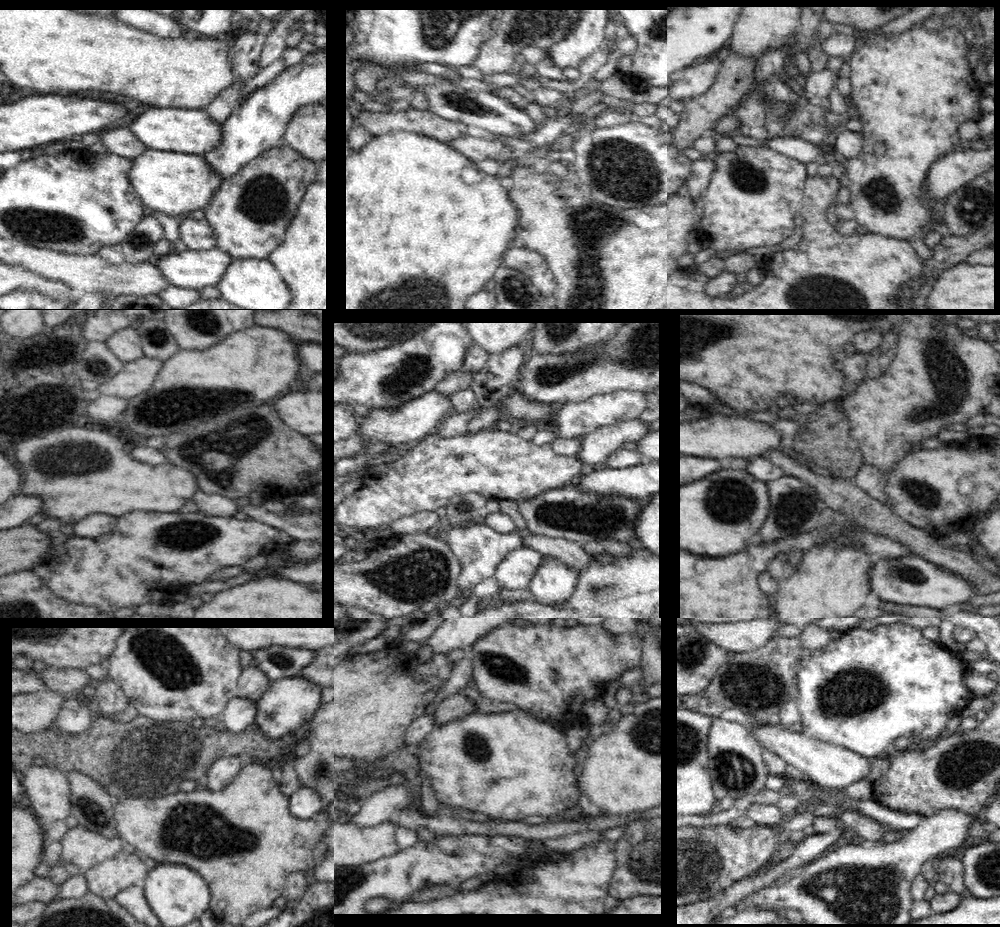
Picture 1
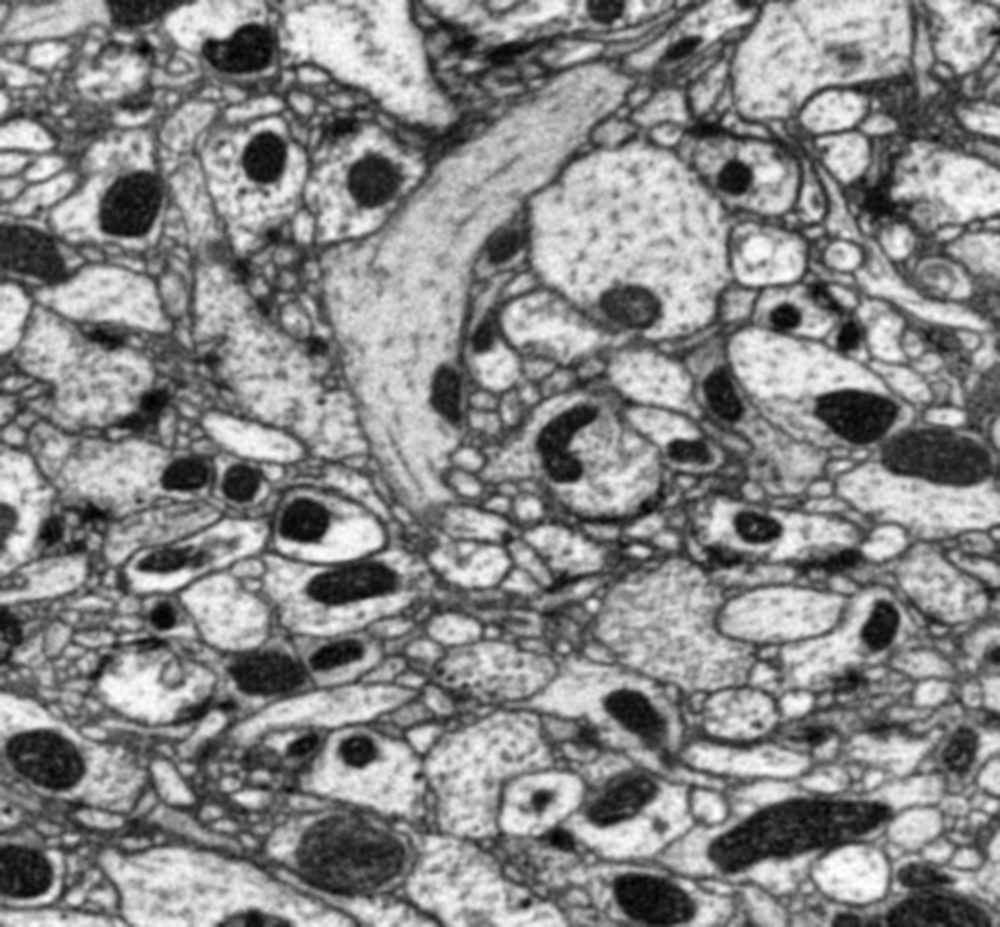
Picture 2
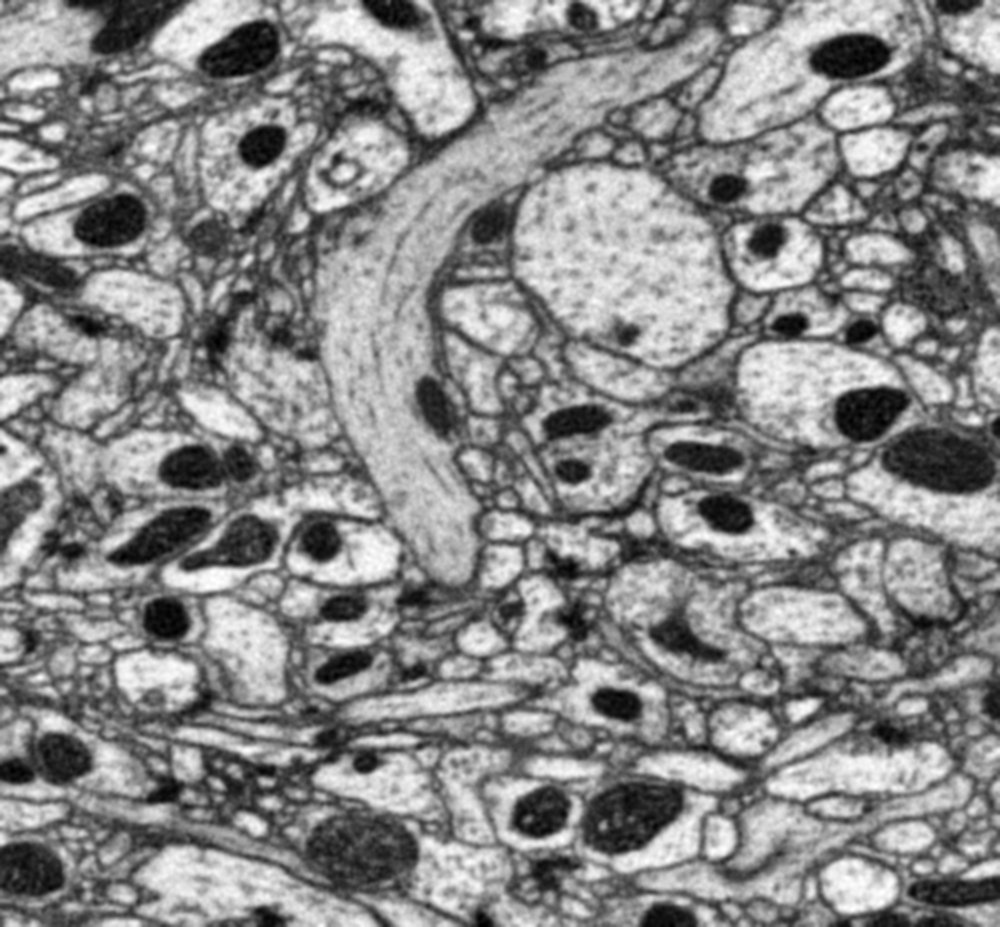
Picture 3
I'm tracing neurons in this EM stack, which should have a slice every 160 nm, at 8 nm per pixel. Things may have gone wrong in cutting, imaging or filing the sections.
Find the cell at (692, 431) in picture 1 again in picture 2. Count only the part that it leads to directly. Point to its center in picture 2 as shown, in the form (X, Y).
(247, 440)

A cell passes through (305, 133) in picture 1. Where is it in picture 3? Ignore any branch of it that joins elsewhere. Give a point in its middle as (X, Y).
(693, 92)

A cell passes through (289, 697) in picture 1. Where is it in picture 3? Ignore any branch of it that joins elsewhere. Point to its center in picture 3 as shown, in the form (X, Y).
(742, 730)

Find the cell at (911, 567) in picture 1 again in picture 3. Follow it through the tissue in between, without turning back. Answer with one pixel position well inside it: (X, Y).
(250, 541)

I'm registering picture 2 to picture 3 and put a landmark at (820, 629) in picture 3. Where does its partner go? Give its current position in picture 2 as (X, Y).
(832, 621)

